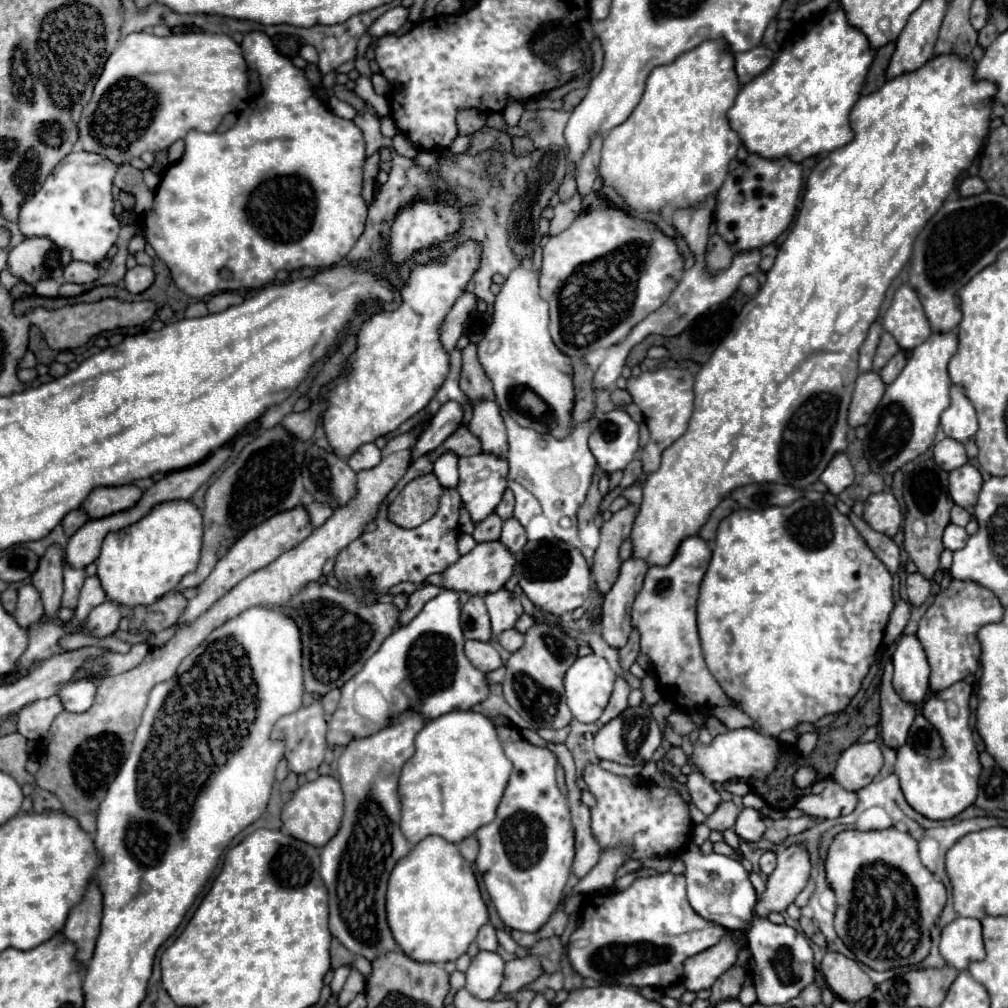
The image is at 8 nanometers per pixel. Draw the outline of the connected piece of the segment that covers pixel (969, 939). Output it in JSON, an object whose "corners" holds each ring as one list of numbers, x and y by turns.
{"corners":[[956,917,942,929,940,955,948,965,958,971,968,969,972,961,982,961,986,957,982,941,982,923,978,919]]}

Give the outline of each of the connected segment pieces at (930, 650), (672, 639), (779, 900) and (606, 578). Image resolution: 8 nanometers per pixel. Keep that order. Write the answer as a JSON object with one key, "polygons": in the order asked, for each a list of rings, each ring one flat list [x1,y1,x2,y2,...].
{"polygons":[[[950,581,950,587,942,593,938,593,932,607,926,611,920,629,916,633,918,641,922,643,928,665,932,669,930,673,930,689,934,693,940,693,954,685,956,681,962,681,964,677,976,673,978,669,978,657,980,657,980,641,978,631,980,627,988,623,998,623,1002,619,1004,607,1000,605,998,597,986,589,980,587,974,581]],[[696,535,686,537,668,565,648,567,644,585,632,605,632,627,640,633,640,651,654,663,664,697,688,711,726,705,738,707,708,671,696,629,696,597,710,555,710,545,704,539]],[[804,843,788,845,782,851,778,849,776,855,778,865,768,877,766,891,758,897,756,905,756,913,762,917,766,917,768,911,784,911,806,887,812,873,810,853]],[[632,505,620,509,618,513,612,515,610,521,602,525,602,537,600,545,594,553,592,561,592,577,596,583,596,591,600,595,606,595,614,581,618,579,620,571,620,545,624,539,630,537,632,525,634,525,636,511]]]}

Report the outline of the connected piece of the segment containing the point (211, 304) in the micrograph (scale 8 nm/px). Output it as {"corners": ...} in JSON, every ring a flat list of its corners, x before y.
{"corners":[[226,291,226,293,218,293,218,295,210,297,206,305,208,305,208,313,220,313,220,311,232,307,232,305,238,305,240,301,244,301,242,295,238,295,238,293,228,293,228,291]]}

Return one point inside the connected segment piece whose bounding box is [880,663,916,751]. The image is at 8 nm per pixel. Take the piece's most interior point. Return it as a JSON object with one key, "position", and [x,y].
{"position":[897,716]}

